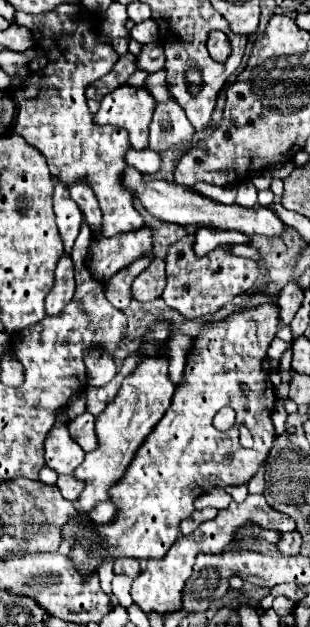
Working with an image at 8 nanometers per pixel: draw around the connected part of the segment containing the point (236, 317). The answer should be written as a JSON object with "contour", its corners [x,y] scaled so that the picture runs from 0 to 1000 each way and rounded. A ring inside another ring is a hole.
{"contour":[[[855,469],[855,478],[835,488],[758,494],[726,510],[668,514],[623,542],[590,609],[565,619],[545,654],[468,702],[461,715],[448,715],[423,746],[410,746],[410,759],[358,781],[358,797],[384,810],[384,820],[358,836],[319,839],[319,848],[345,855],[345,874],[306,880],[235,874],[223,884],[255,906],[313,909],[313,893],[339,887],[526,890],[539,874],[577,858],[577,836],[623,817],[635,791],[694,775],[797,772],[855,740],[887,708],[874,663],[894,632],[868,593],[848,587],[848,574],[861,571],[874,542],[906,526],[894,472]],[[777,612],[803,612],[803,628],[777,622]],[[719,648],[745,648],[765,657],[758,679],[732,689],[687,683],[687,667]],[[777,676],[816,692],[816,715],[771,708]]]}

